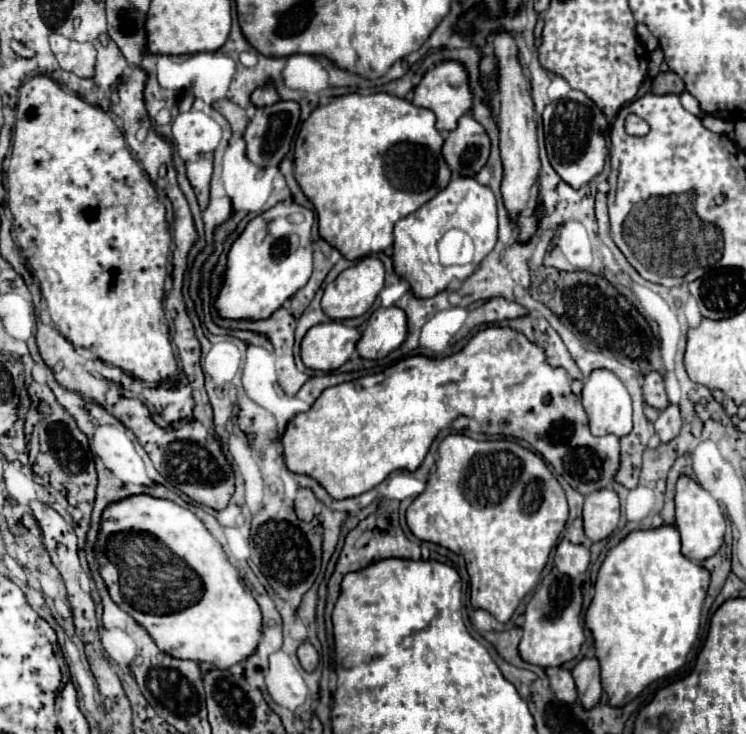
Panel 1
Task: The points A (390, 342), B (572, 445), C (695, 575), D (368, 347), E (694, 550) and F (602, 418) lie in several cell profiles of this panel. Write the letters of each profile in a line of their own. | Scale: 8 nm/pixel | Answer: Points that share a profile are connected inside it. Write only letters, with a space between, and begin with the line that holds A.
A D
B
C
E
F

